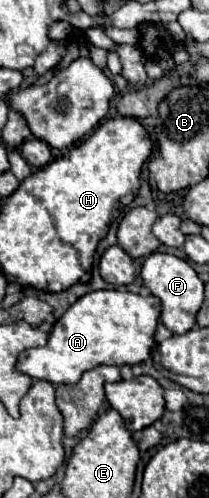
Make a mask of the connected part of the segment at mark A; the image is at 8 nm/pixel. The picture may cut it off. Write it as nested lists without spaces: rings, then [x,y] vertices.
[[[110,289],[92,291],[80,297],[56,323],[52,337],[44,347],[26,349],[18,355],[18,371],[32,379],[44,379],[54,385],[78,383],[82,375],[100,365],[138,365],[152,353],[154,333],[160,323],[162,303],[154,295]]]

